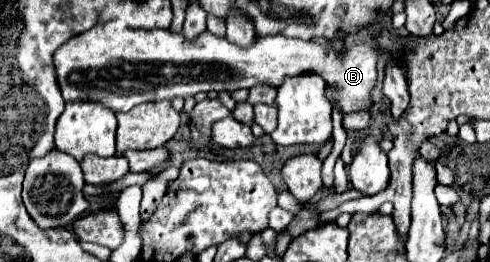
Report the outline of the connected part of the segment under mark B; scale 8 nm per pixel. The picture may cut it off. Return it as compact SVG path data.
M116 21L94 25L92 29L66 41L54 53L54 69L56 69L62 97L66 101L102 101L102 105L112 107L112 111L128 111L148 101L162 101L162 99L172 101L174 97L186 99L200 91L208 93L208 91L250 89L258 83L278 89L284 83L284 77L314 73L314 75L322 75L322 79L326 81L324 93L334 107L338 107L344 115L358 113L372 107L372 89L376 87L376 79L378 79L376 63L378 63L378 47L372 43L354 43L350 47L334 49L332 45L320 45L314 41L272 35L272 37L256 37L254 45L244 49L208 31L196 37L194 41L188 41L184 39L182 33L170 33L162 29L154 29L154 31L130 29L130 27L120 27Z

